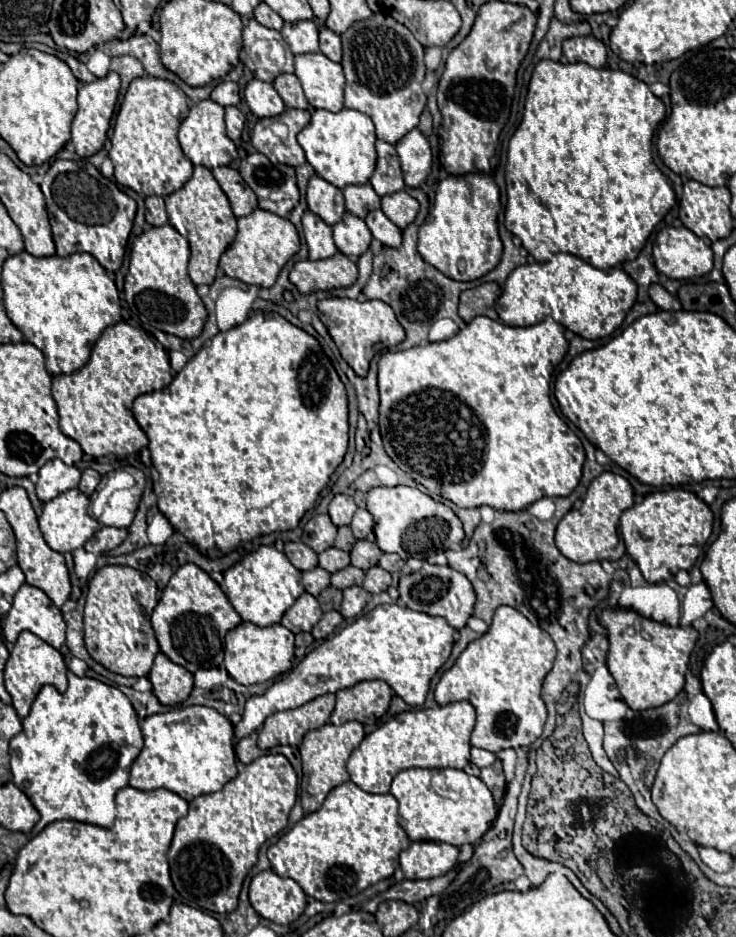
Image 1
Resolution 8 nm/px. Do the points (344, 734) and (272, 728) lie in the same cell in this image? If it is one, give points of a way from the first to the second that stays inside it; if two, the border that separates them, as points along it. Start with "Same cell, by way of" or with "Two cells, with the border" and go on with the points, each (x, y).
Two cells, with the border (298, 747), (301, 744), (303, 737), (309, 731), (319, 729), (319, 727), (323, 727), (325, 723), (330, 722)

